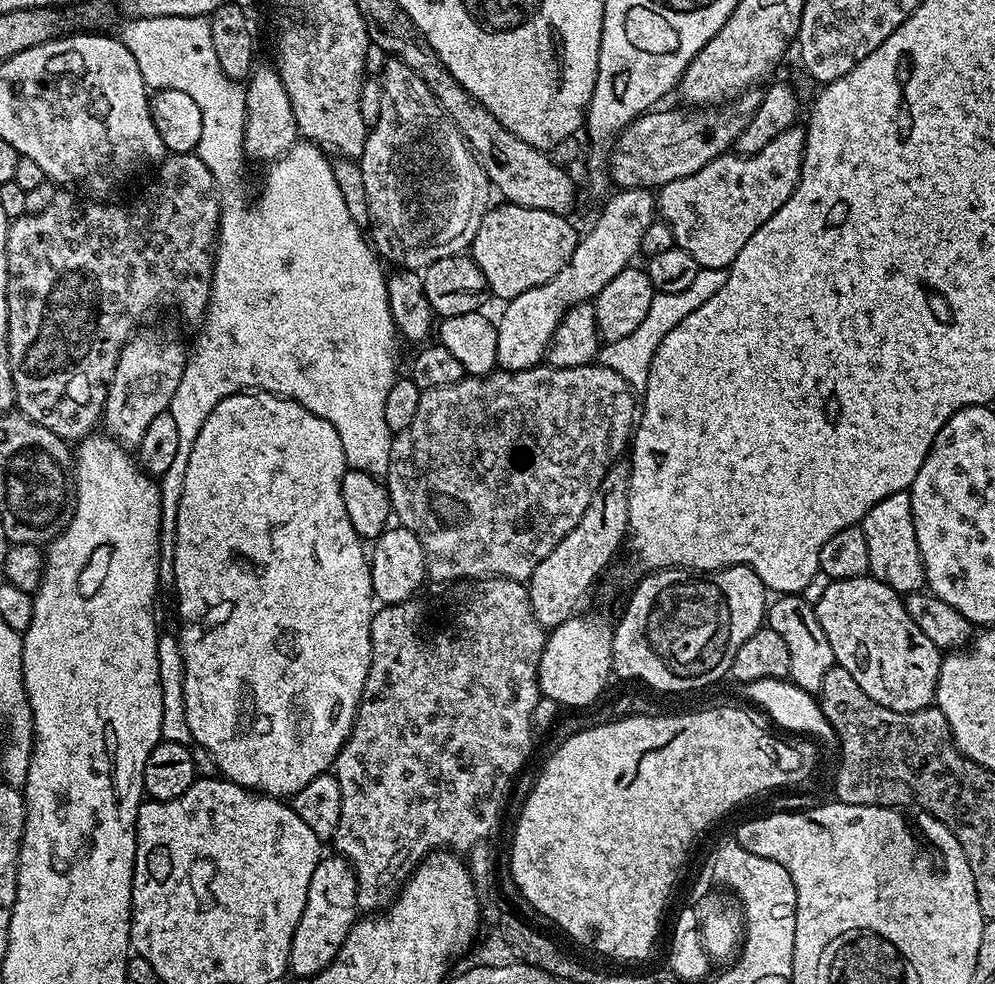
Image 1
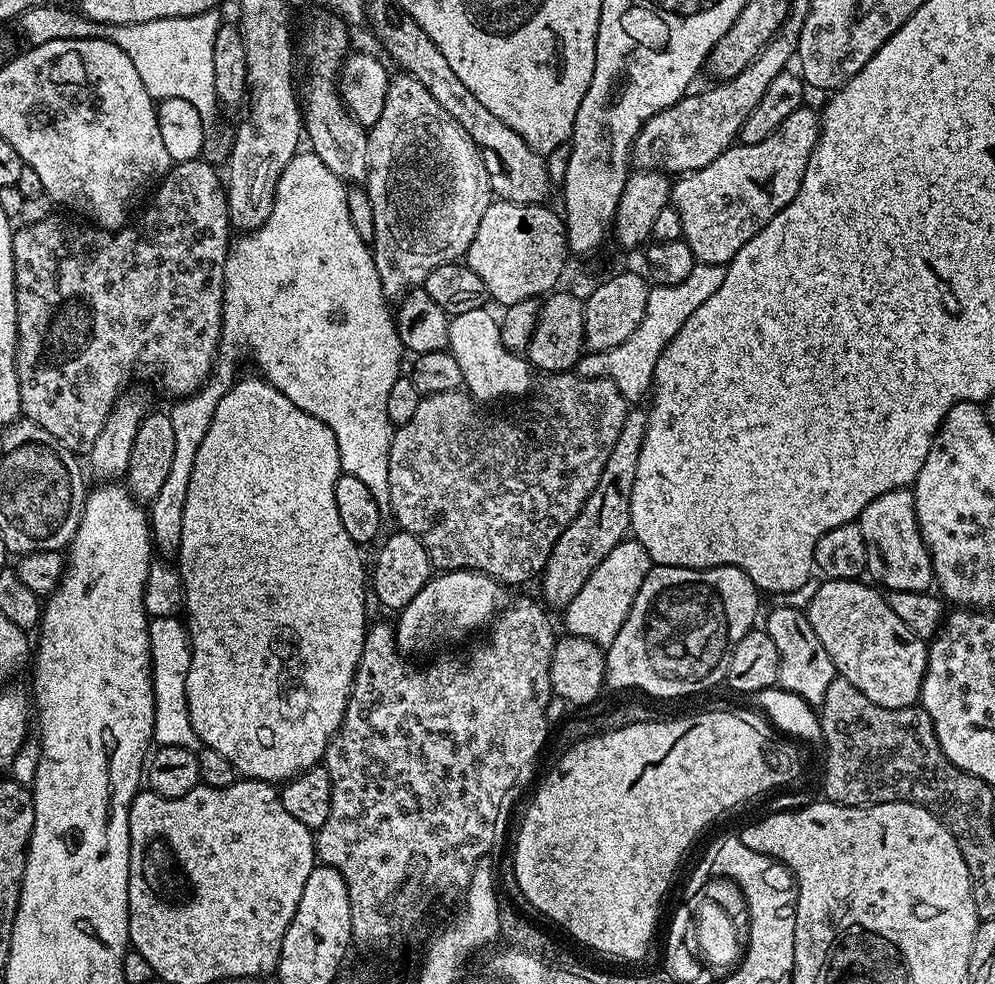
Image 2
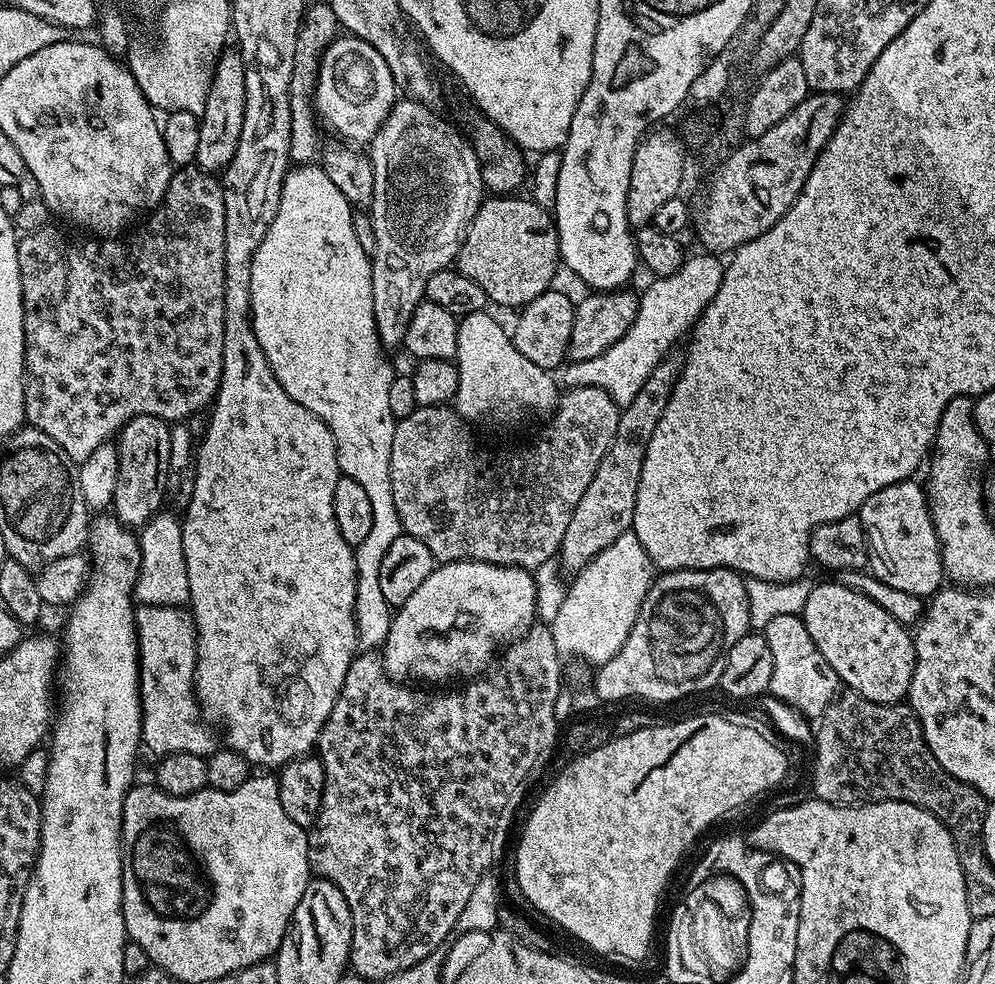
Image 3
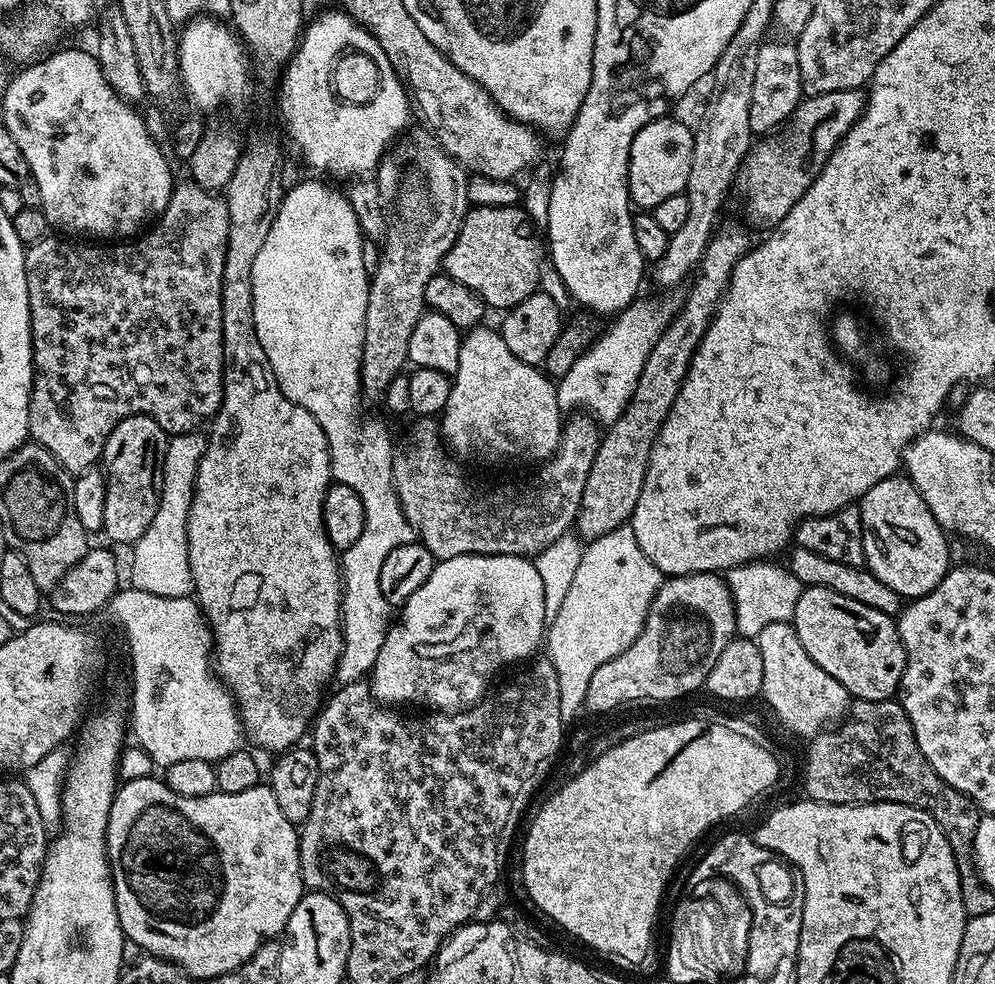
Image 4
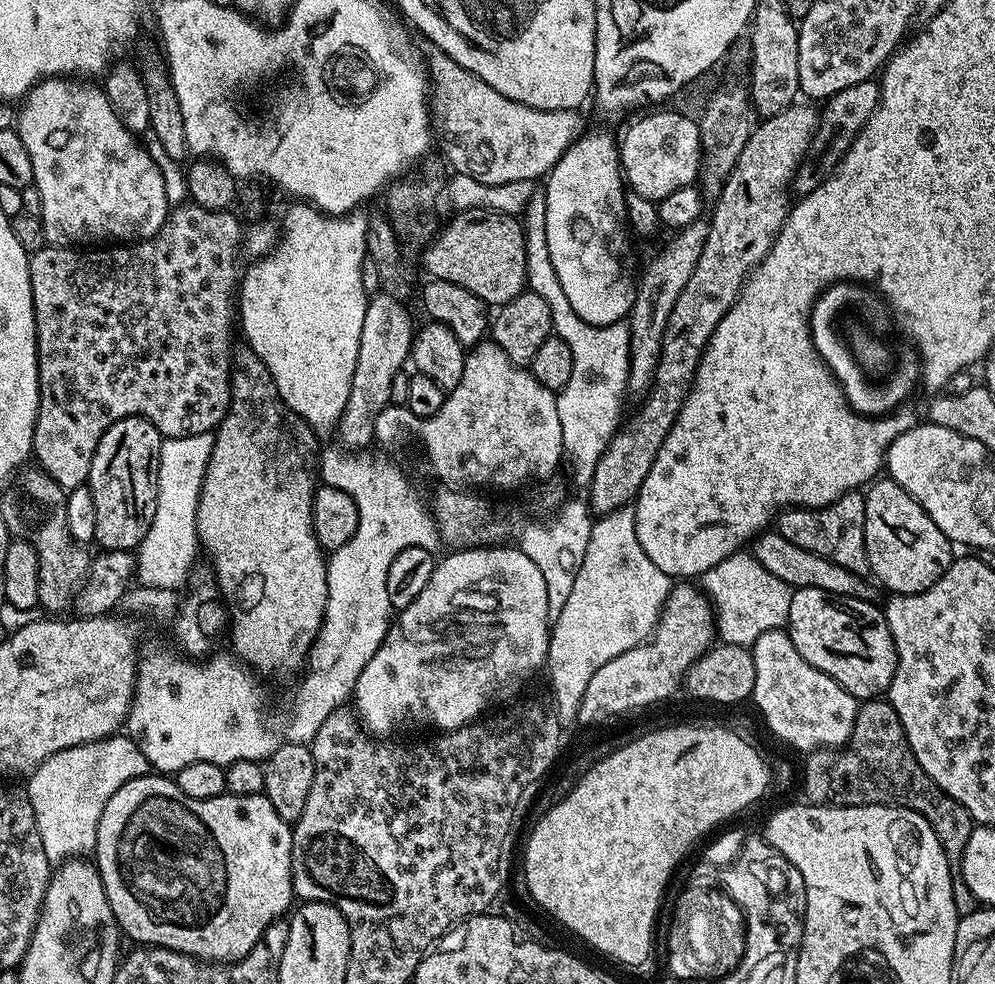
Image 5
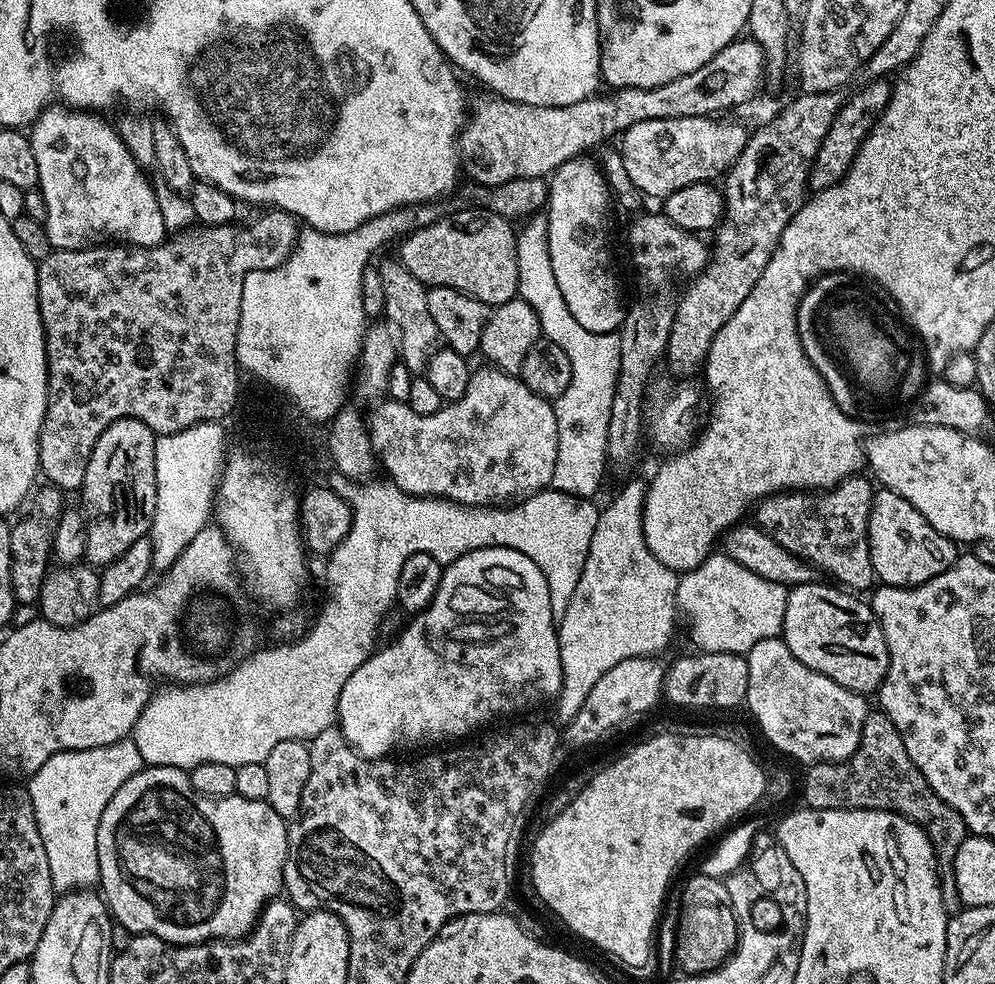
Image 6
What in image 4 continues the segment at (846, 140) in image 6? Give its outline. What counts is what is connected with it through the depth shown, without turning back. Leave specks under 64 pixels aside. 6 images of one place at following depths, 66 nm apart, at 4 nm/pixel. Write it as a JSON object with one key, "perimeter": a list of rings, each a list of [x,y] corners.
{"perimeter":[[[859,88],[830,90],[817,96],[805,95],[786,121],[788,136],[764,138],[745,156],[734,181],[735,191],[744,199],[747,223],[775,226],[796,205],[798,198],[810,190],[826,166],[830,154],[864,113],[866,96]]]}

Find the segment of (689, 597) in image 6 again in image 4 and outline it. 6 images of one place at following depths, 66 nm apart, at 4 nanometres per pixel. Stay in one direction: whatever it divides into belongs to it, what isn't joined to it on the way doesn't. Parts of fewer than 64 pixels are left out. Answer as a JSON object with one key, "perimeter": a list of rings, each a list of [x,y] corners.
{"perimeter":[[[753,562],[739,564],[728,569],[726,583],[736,615],[736,630],[741,637],[755,638],[773,622],[789,622],[798,606],[798,598],[805,590],[805,584],[798,582],[787,567],[776,565],[776,562]]]}

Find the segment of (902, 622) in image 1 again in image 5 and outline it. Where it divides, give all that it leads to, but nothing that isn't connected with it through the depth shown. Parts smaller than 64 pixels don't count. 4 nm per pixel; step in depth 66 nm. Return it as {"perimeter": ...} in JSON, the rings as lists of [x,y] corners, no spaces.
{"perimeter":[[[797,588],[792,593],[790,614],[786,625],[787,634],[794,642],[798,654],[802,654],[802,658],[806,658],[810,666],[834,678],[834,682],[841,684],[860,702],[875,700],[887,693],[890,682],[894,682],[894,670],[898,662],[890,626],[886,622],[883,611],[879,607],[875,608],[874,605],[872,600],[855,600],[853,596],[839,596],[830,594],[826,590]]]}

